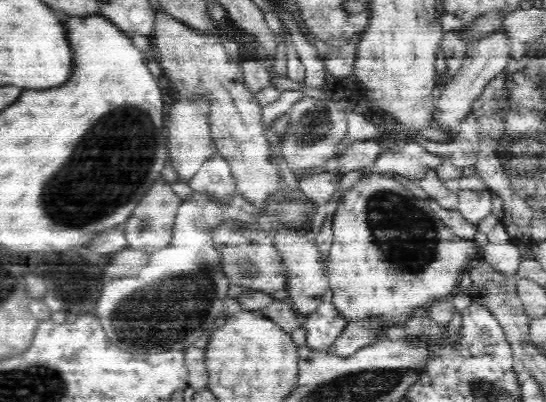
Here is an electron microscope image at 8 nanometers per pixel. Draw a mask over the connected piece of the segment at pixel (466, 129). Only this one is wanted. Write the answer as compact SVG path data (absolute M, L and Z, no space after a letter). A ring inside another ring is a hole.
M472 109L468 112L465 123L462 123L457 132L457 136L450 142L442 137L434 140L414 138L412 141L418 142L428 153L445 157L454 167L464 169L475 165L478 157L480 145L480 126Z

